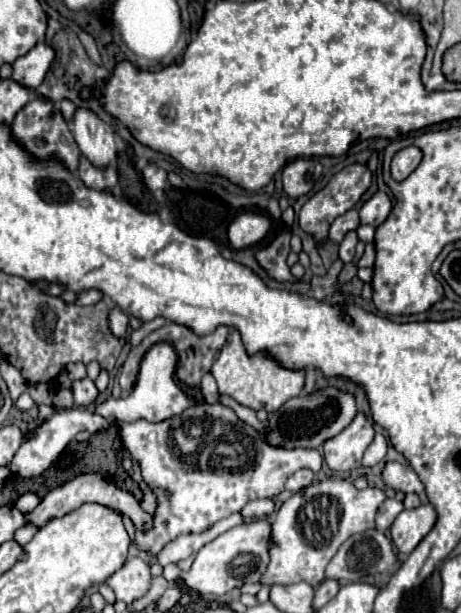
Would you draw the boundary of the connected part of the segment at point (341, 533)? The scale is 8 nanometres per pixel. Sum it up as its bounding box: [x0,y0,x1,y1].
[261,479,385,585]

